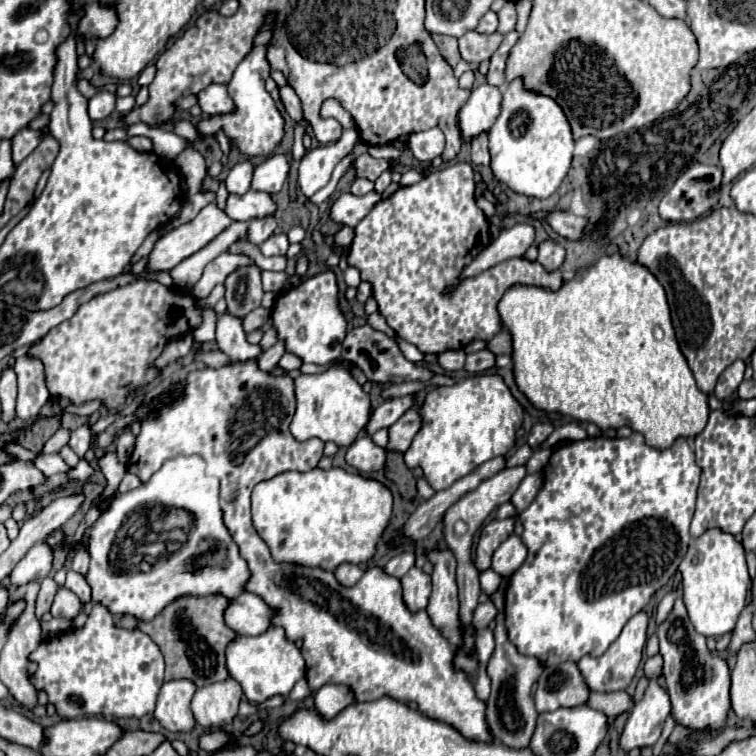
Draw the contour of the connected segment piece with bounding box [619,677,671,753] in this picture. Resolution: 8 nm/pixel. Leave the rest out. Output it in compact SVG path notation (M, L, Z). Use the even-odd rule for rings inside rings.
M658 677L649 681L645 697L633 707L629 713L627 725L621 735L621 749L627 753L635 747L647 747L655 745L657 739L661 737L663 731L663 721L667 719L671 711L669 695L665 689L661 689L658 683Z

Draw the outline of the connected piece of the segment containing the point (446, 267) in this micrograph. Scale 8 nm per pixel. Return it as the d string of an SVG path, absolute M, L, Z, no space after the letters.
M455 163L445 169L431 171L421 183L411 187L399 187L391 197L381 199L365 219L355 227L355 239L351 243L347 263L361 273L361 281L371 283L373 299L379 305L379 313L387 325L405 341L413 343L421 353L443 353L449 349L463 349L475 339L491 341L501 329L503 321L497 311L497 303L503 293L513 285L533 285L557 291L563 285L563 273L547 273L537 261L511 259L497 263L481 275L461 281L463 269L491 243L489 221L475 203L475 181L469 163Z

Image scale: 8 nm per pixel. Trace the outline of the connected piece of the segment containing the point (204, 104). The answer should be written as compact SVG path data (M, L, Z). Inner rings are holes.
M211 83L205 87L205 91L197 93L197 105L205 115L217 115L217 113L229 113L233 111L233 101L227 93L225 85Z

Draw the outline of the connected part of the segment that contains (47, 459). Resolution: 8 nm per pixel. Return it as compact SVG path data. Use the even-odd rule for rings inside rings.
M39 455L39 457L35 459L35 467L37 467L43 475L47 475L47 477L69 469L59 455Z

